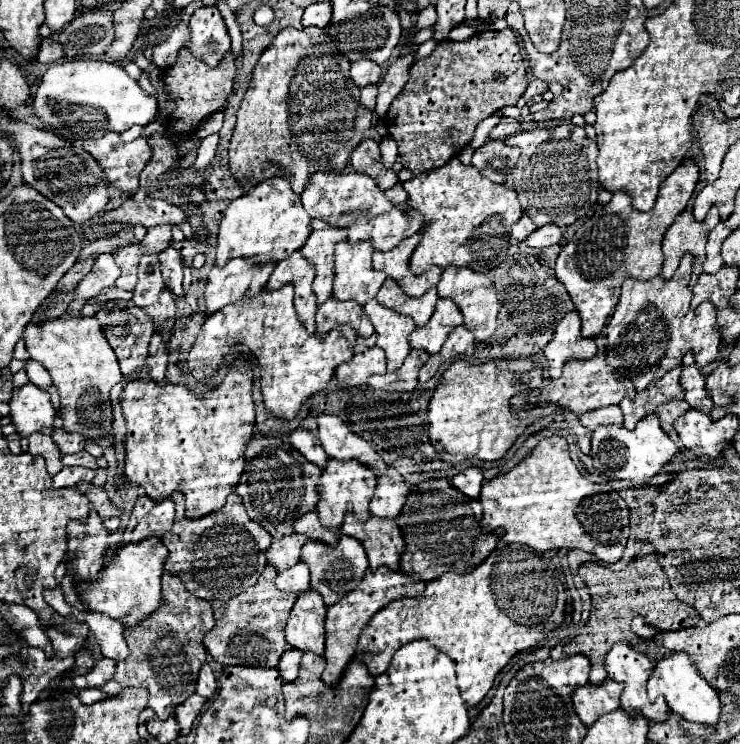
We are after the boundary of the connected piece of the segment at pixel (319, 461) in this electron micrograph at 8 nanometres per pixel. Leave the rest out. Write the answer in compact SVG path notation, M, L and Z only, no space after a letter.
M308 417L304 425L290 435L290 441L304 457L308 457L310 463L320 465L320 469L326 467L326 461L330 457L324 453L320 441L316 439L316 419L314 417Z

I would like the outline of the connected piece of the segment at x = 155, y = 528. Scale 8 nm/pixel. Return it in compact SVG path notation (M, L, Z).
M158 501L152 511L142 517L138 527L132 531L132 543L140 543L148 537L162 537L174 525L174 503L172 501Z

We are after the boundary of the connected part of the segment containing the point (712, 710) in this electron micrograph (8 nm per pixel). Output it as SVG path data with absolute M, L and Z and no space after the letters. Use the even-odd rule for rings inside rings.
M672 653L670 657L664 657L656 663L656 669L652 673L647 685L647 695L651 703L662 696L666 699L672 713L684 717L690 723L698 725L716 725L720 717L720 699L718 693L710 689L710 685L696 673L696 667L692 661L688 661L686 653Z

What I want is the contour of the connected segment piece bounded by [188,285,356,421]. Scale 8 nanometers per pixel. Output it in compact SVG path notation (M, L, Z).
M284 285L278 291L264 289L252 301L228 305L228 309L222 309L206 319L188 357L188 367L192 369L196 381L212 377L224 363L224 355L228 355L238 343L246 345L260 363L262 401L268 413L292 421L306 399L326 389L336 367L352 359L356 335L348 329L348 325L344 329L334 329L324 339L308 335L296 317L292 285Z

